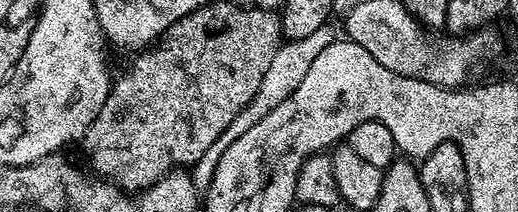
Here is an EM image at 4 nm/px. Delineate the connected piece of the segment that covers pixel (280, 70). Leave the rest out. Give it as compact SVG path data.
M325 24L317 27L317 31L305 35L305 39L286 40L280 44L277 55L273 55L273 63L269 63L269 68L265 71L265 79L261 79L261 87L257 91L257 95L253 95L251 102L240 111L237 119L233 119L233 123L229 127L225 127L225 131L221 131L220 137L213 139L209 151L205 151L205 155L201 155L201 159L190 170L191 178L200 190L206 191L211 188L211 180L217 171L217 163L229 147L229 143L241 139L241 135L245 135L249 131L249 127L253 127L253 123L265 119L265 115L269 115L269 111L273 111L273 107L277 107L277 103L285 103L285 99L289 99L289 95L293 95L293 91L297 91L301 79L305 79L305 74L317 59L317 55L321 55L321 51L325 51L325 47L329 47L329 43L337 40L337 33L334 33L331 28L330 24Z

